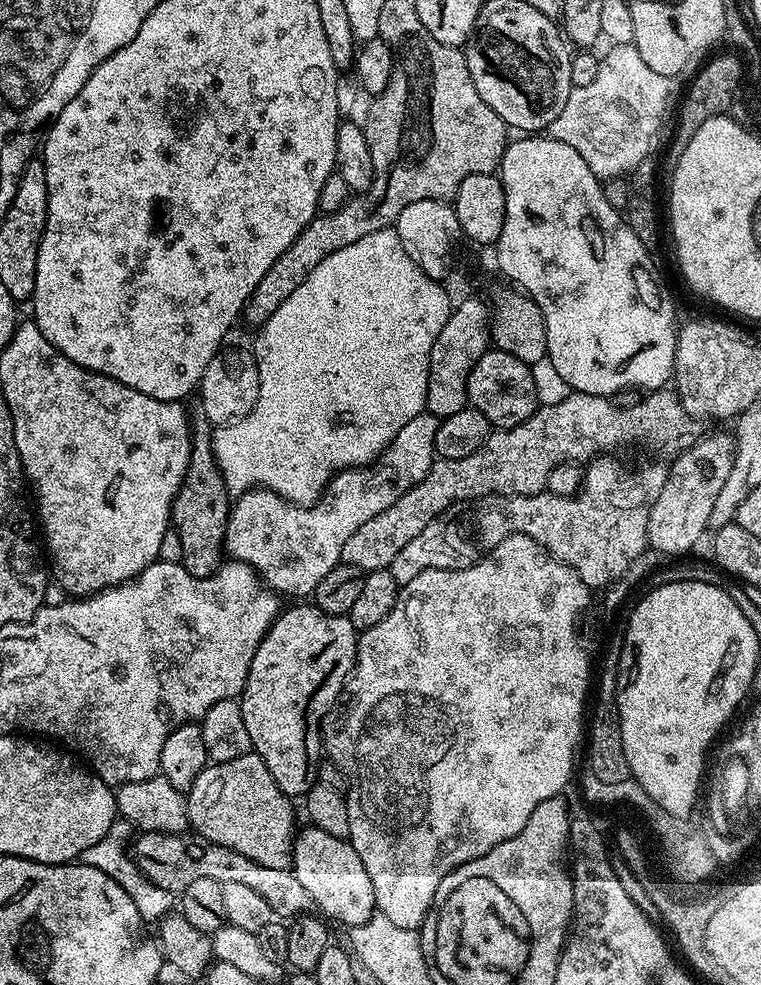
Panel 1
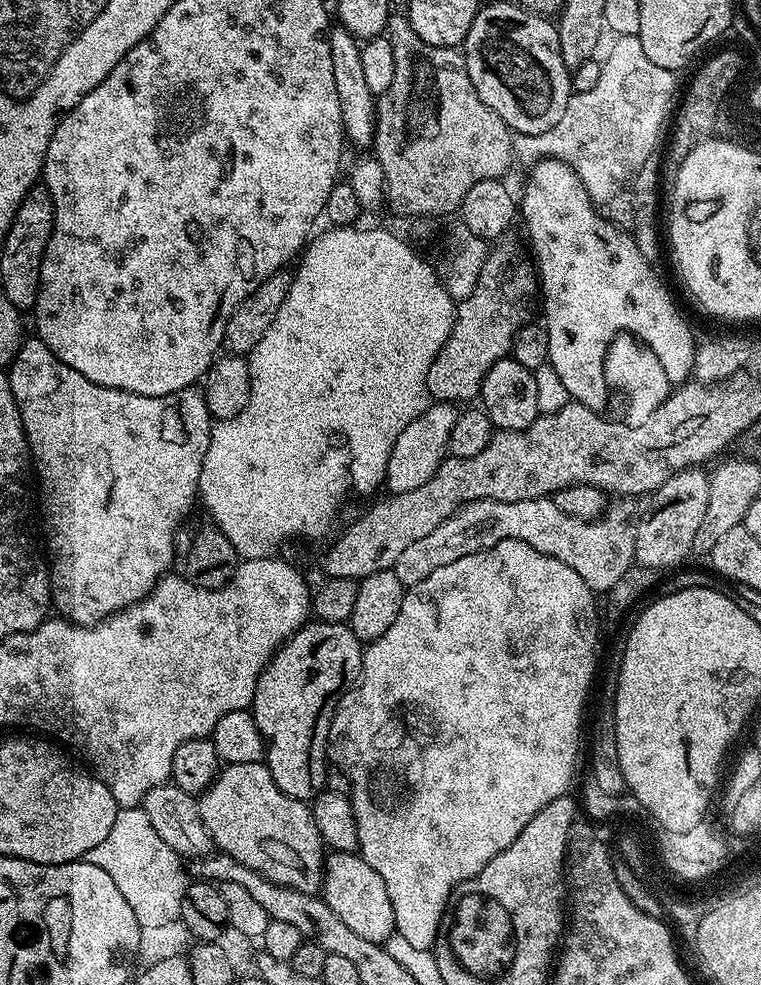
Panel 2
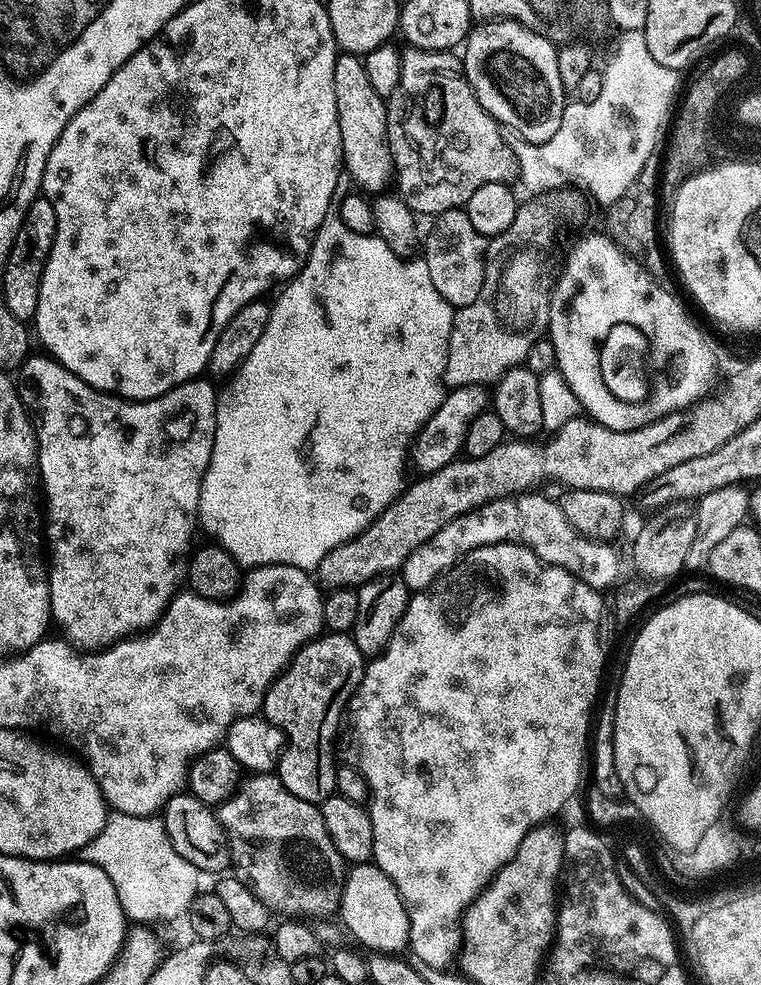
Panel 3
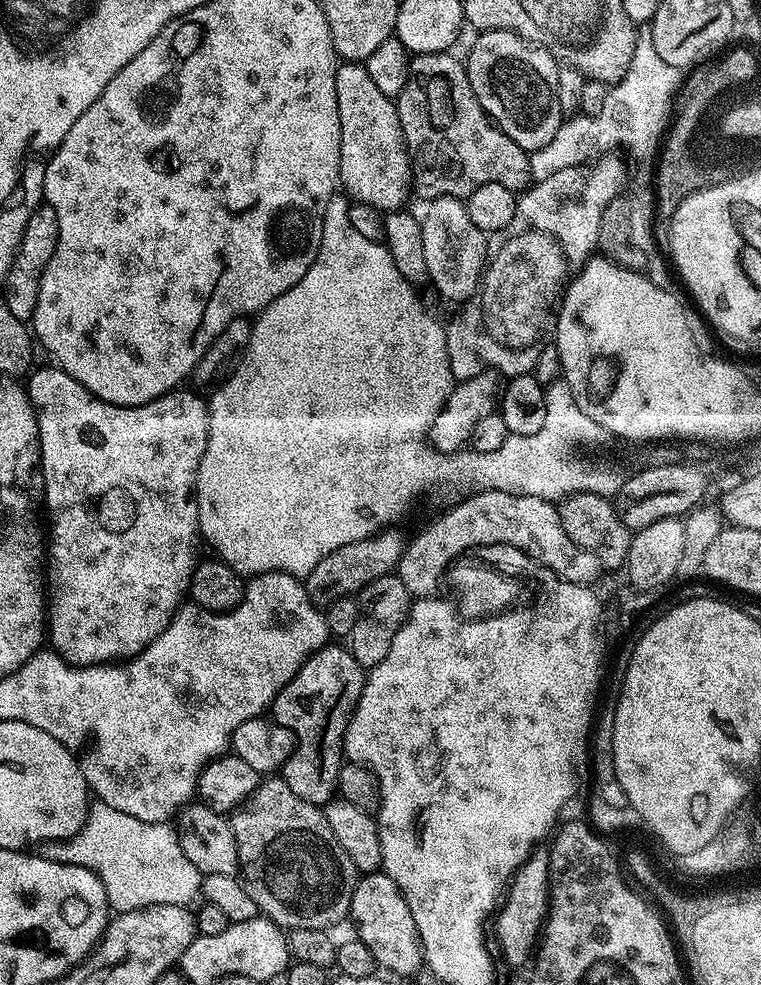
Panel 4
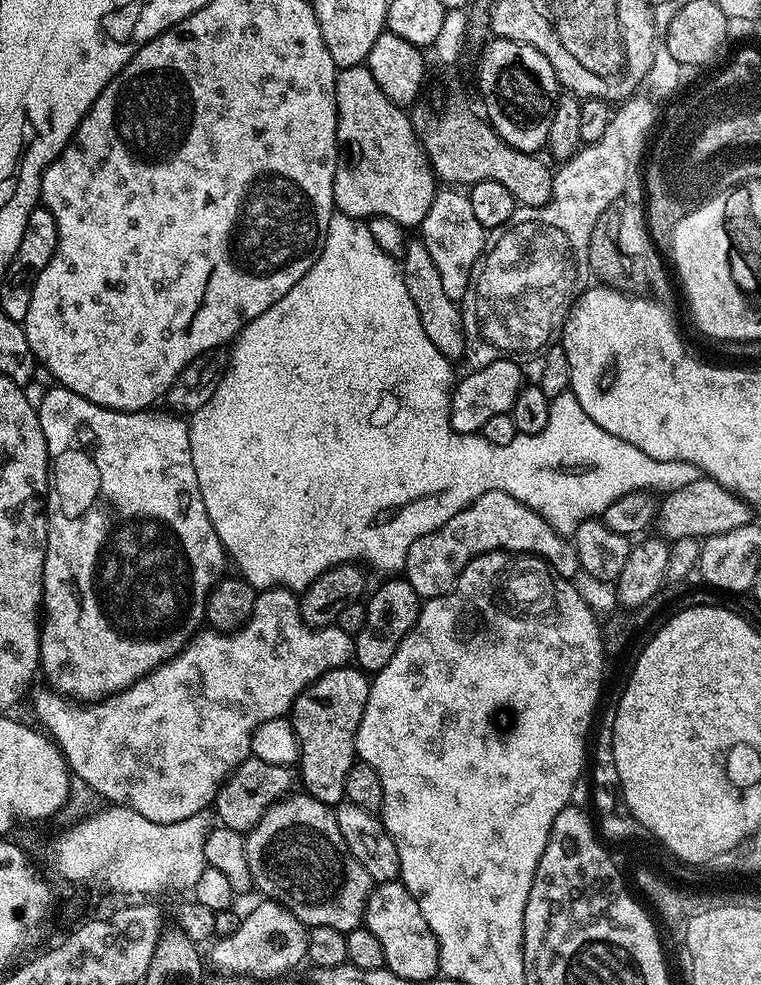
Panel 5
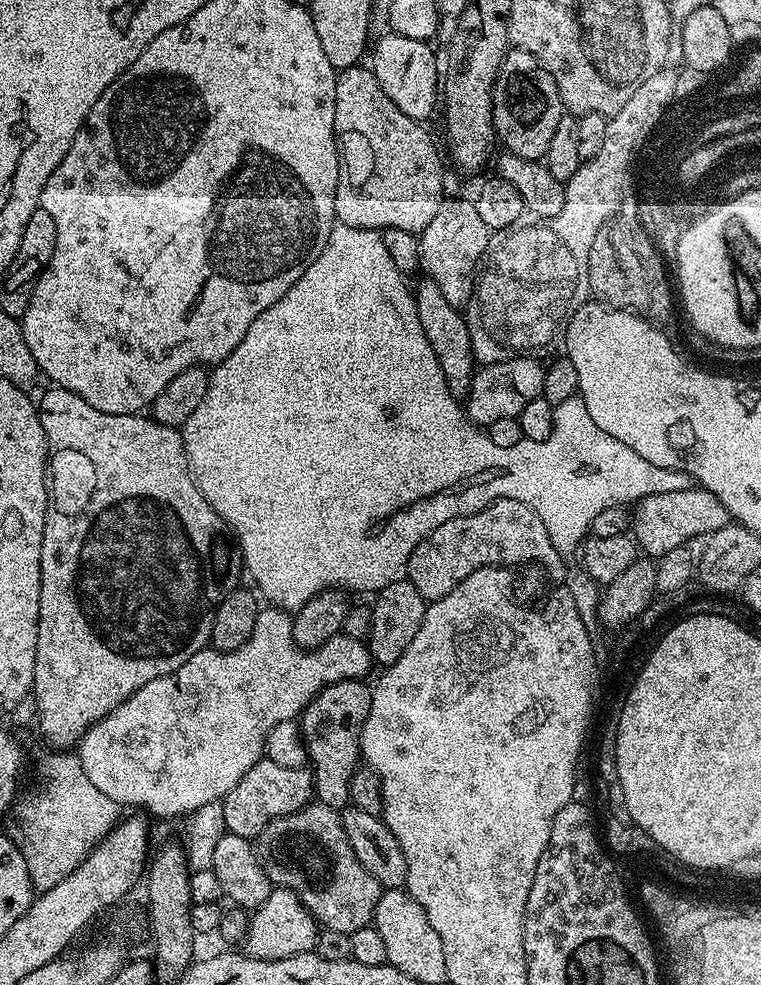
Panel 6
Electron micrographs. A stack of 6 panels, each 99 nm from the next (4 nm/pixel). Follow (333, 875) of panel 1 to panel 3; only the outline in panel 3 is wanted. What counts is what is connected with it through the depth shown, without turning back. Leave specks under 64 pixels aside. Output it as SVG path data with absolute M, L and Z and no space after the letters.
M374 862L367 864L354 864L347 869L344 881L344 893L340 903L339 919L344 919L344 924L348 927L348 932L357 940L361 949L369 948L367 951L372 954L400 954L409 947L408 931L410 922L408 921L408 911L390 878Z

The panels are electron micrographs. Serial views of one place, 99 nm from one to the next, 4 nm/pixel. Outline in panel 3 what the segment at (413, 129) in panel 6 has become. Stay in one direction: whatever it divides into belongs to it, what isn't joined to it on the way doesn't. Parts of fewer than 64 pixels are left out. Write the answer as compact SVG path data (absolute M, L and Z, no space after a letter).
M351 54L337 55L334 62L334 98L340 115L340 133L344 151L343 167L352 175L357 189L380 194L394 180L392 147L388 145L388 105L366 78L363 59Z

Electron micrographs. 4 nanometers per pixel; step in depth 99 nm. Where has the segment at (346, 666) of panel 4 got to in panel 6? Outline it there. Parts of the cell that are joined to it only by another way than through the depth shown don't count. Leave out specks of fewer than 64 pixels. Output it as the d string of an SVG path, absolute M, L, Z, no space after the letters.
M363 679L343 680L326 686L298 717L300 733L308 751L315 799L337 810L348 804L350 778L362 760L360 735L372 701L372 688L364 683Z

